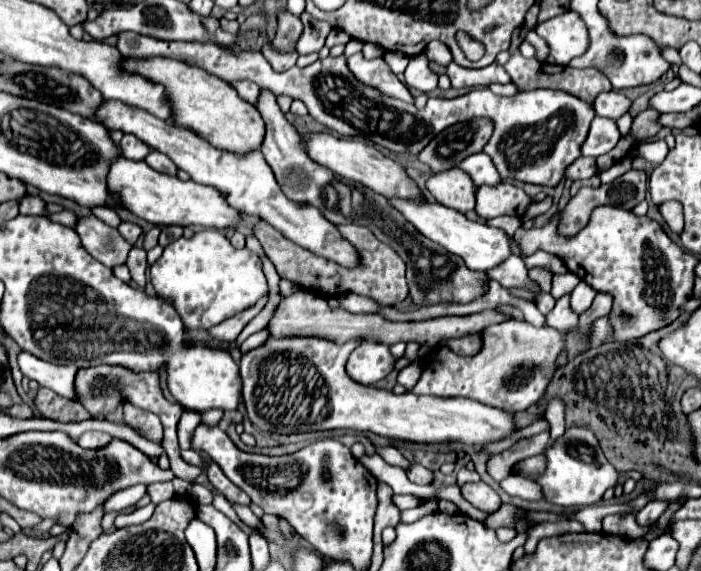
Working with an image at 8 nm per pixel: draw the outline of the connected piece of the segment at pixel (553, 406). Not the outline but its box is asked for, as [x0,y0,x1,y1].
[546,400,564,442]

